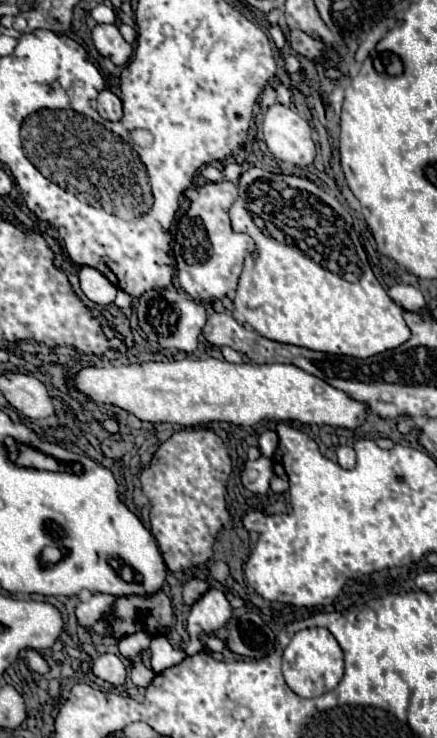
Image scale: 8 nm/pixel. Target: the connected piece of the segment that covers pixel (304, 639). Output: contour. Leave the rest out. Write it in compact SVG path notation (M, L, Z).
M308 628L297 632L282 656L282 674L286 684L304 698L322 696L338 686L344 674L344 658L338 642L325 628Z

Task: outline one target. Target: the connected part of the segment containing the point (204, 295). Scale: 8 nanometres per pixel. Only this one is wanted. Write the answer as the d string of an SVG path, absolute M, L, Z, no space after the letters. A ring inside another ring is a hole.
M206 182L198 188L198 198L190 202L186 214L178 220L172 252L176 260L176 278L180 286L196 302L214 302L236 290L242 262L254 250L254 242L248 234L238 234L230 226L228 208L238 198L238 186L234 182Z

